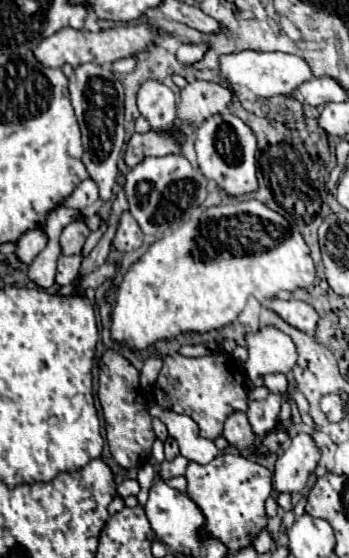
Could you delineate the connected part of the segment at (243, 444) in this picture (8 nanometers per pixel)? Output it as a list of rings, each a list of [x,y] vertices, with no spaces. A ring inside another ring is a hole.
[[[233,412],[227,416],[223,424],[223,436],[227,442],[239,450],[251,450],[257,442],[257,436],[253,430],[249,430],[249,420],[245,412]]]

